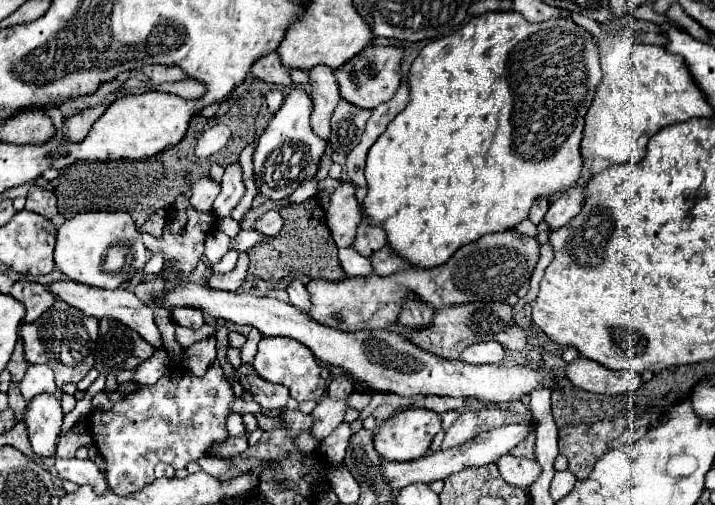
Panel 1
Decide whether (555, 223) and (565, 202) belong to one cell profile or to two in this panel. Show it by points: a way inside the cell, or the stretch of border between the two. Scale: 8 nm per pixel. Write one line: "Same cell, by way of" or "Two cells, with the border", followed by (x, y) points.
Same cell, by way of (556, 212)

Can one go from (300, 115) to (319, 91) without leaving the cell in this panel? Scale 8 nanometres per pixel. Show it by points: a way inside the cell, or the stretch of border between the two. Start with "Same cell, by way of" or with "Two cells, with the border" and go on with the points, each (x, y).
Two cells, with the border (309, 95), (313, 107), (312, 114), (310, 115), (312, 131), (320, 139), (327, 142)

